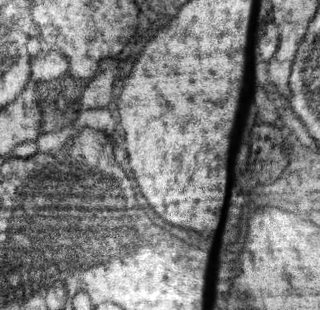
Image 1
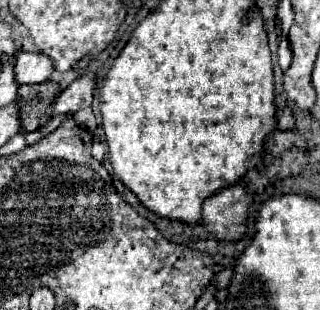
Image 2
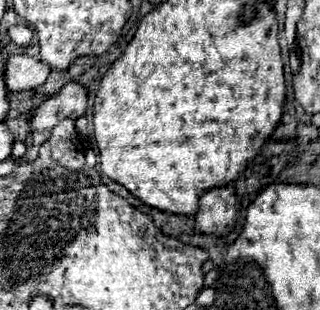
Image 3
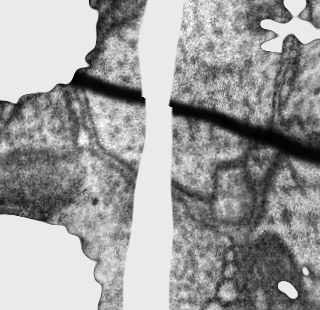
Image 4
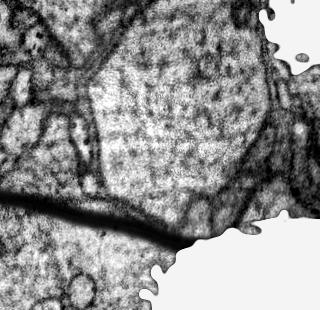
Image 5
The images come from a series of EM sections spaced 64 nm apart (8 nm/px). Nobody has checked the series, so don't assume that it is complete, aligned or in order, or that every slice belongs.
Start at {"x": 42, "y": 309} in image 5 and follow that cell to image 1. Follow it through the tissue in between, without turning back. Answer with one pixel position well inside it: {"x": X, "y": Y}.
{"x": 57, "y": 297}

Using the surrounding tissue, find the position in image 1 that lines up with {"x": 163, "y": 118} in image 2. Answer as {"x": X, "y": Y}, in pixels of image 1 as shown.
{"x": 180, "y": 117}

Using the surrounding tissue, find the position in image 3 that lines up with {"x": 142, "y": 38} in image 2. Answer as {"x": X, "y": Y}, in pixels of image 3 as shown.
{"x": 147, "y": 38}

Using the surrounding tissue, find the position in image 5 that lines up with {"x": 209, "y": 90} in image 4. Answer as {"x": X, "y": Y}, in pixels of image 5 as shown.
{"x": 198, "y": 100}

